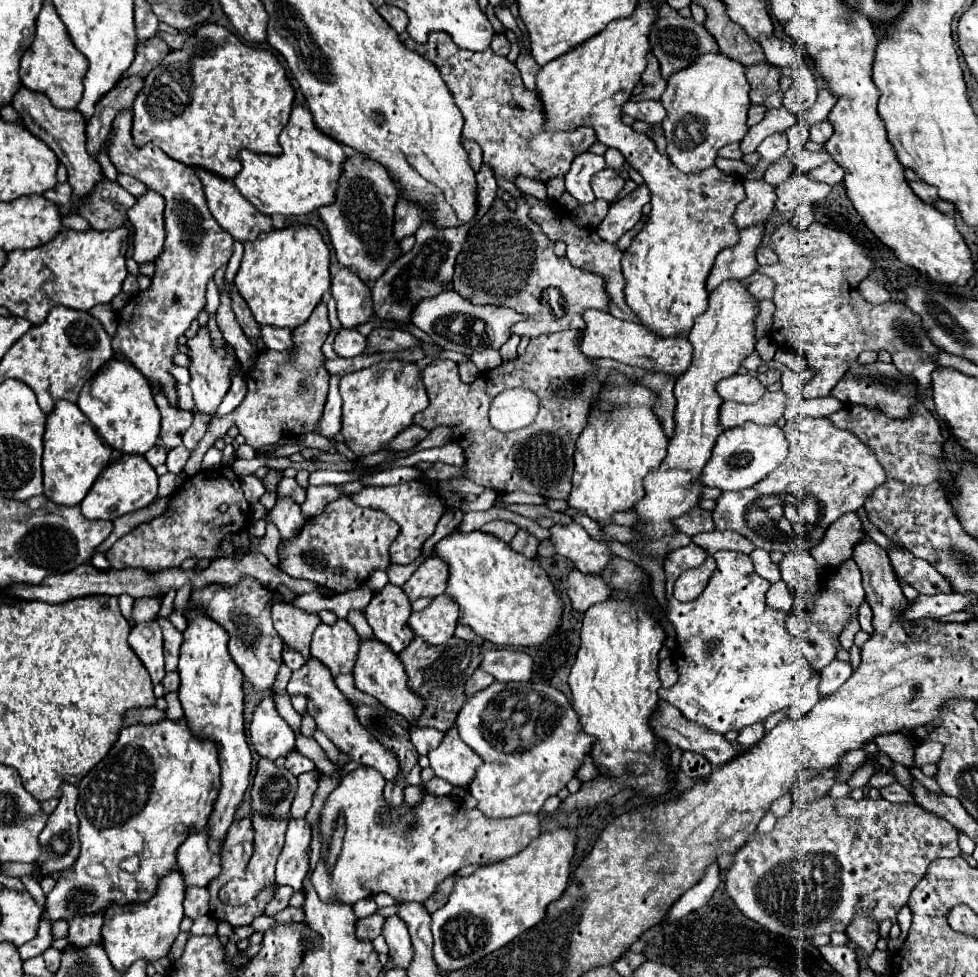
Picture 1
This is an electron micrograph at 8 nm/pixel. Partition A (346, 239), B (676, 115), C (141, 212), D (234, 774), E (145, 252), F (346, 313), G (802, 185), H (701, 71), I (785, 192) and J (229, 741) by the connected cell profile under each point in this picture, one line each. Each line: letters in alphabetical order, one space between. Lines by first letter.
A
B H
C E
D J
F
G I

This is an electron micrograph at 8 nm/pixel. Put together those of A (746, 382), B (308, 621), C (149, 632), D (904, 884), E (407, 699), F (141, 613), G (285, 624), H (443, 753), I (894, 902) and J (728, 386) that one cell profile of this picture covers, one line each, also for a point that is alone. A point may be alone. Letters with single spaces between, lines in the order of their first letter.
A J
B G
C
D I
E
F
H

